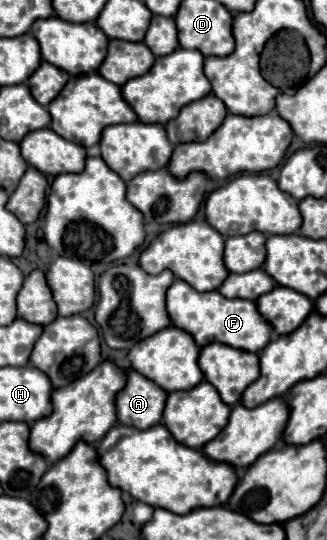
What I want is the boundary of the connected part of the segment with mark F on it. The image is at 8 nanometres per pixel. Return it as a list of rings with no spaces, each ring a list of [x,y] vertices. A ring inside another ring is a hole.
[[[174,280],[166,292],[166,310],[172,324],[184,332],[188,332],[196,344],[208,346],[212,342],[222,342],[238,350],[260,352],[272,338],[272,326],[260,316],[256,304],[252,300],[242,298],[224,298],[218,290],[214,292],[196,292],[188,282]]]

